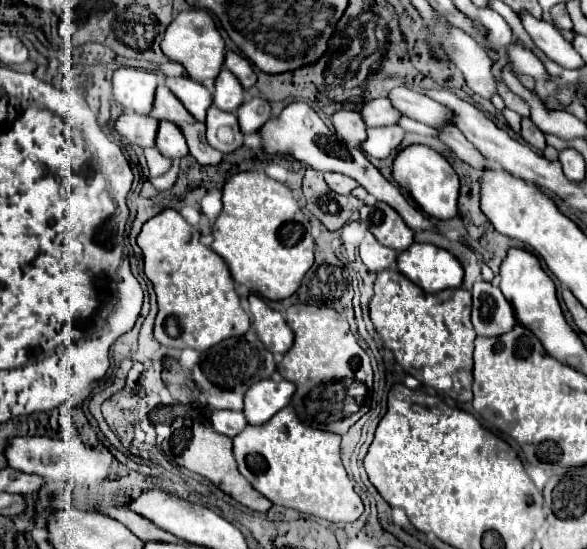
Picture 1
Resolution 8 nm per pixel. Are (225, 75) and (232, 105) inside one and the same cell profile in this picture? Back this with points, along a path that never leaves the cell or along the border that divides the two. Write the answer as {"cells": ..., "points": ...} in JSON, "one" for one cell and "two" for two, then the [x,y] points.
{"cells":"one","points":[[233,103]]}

